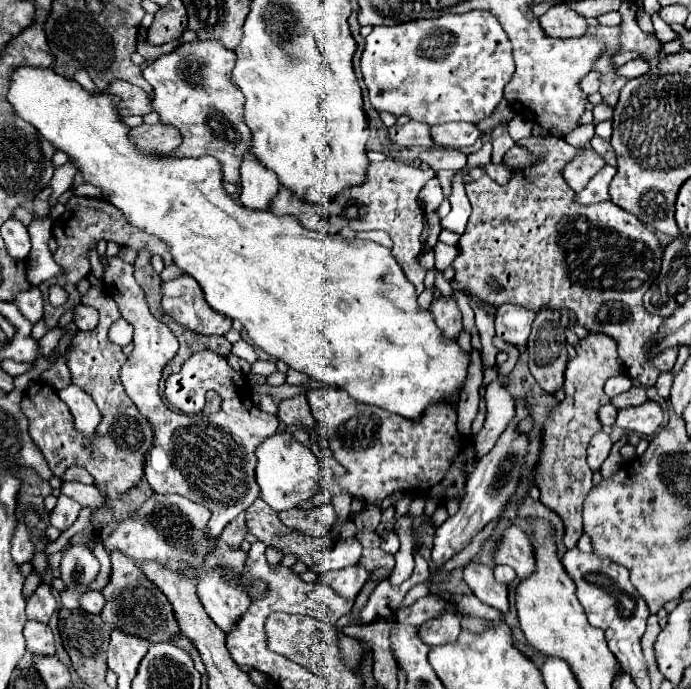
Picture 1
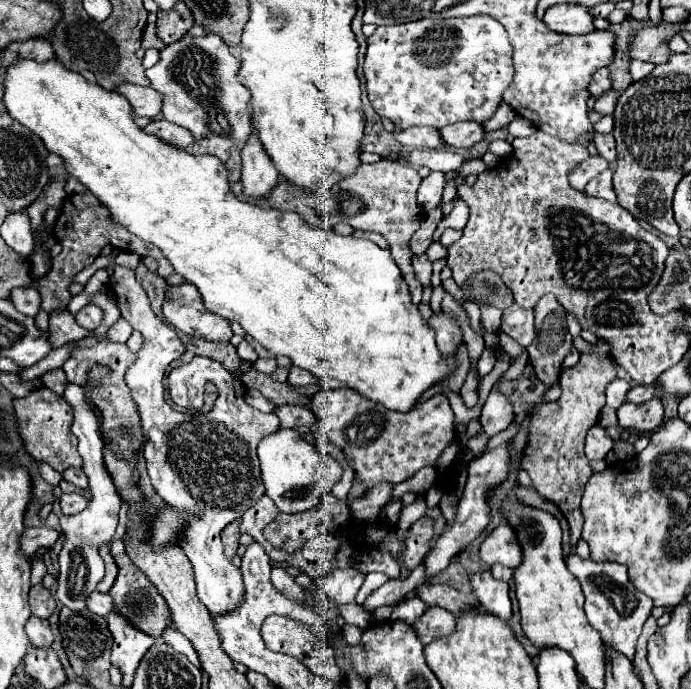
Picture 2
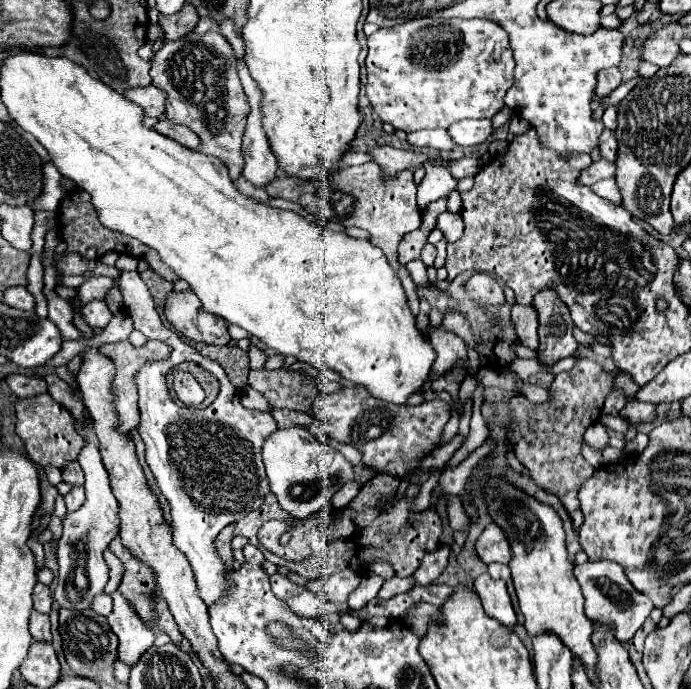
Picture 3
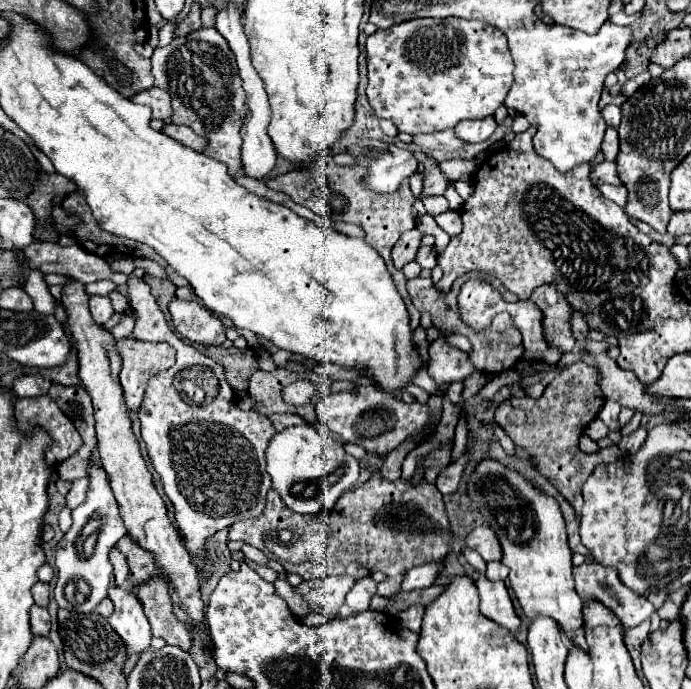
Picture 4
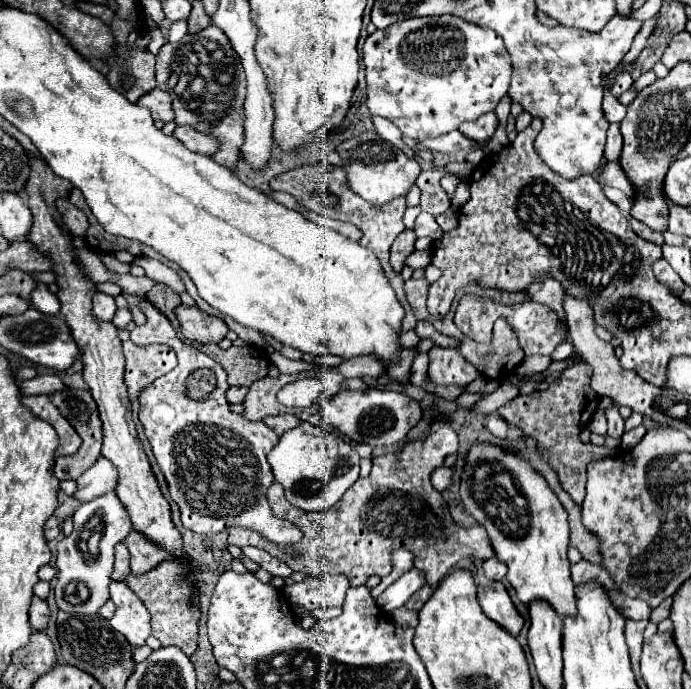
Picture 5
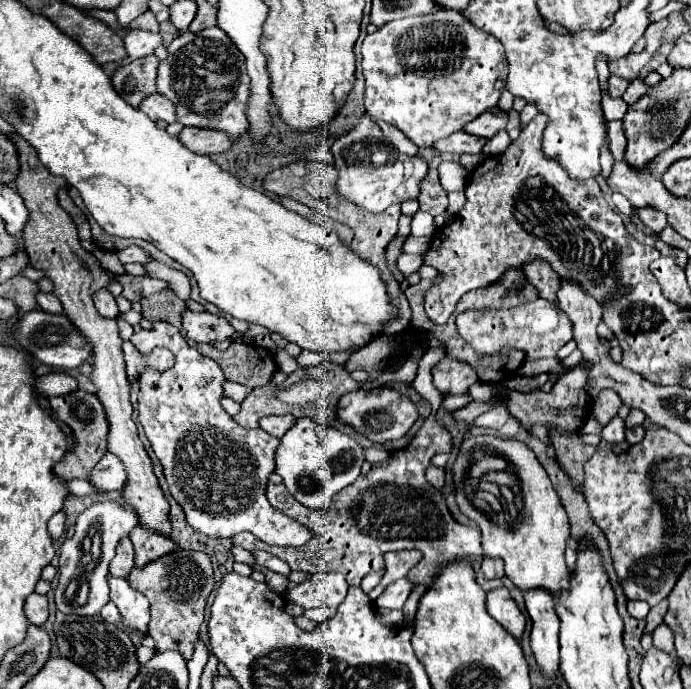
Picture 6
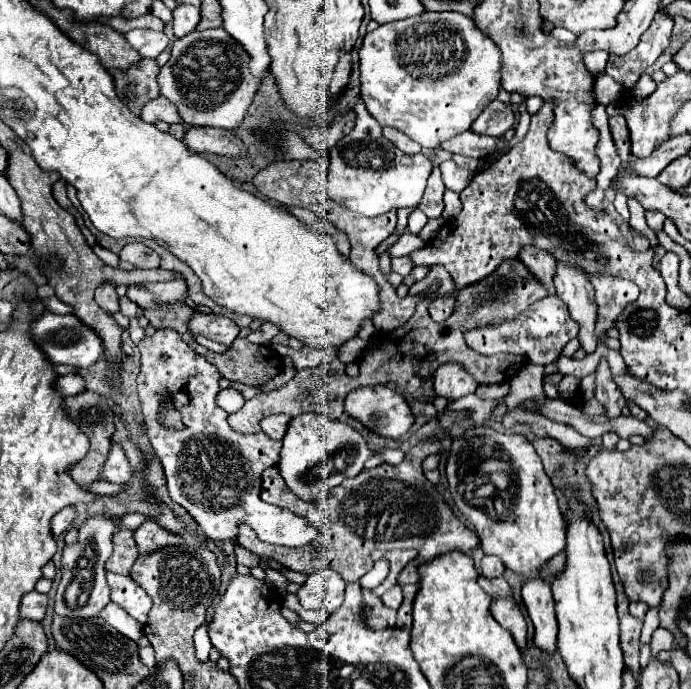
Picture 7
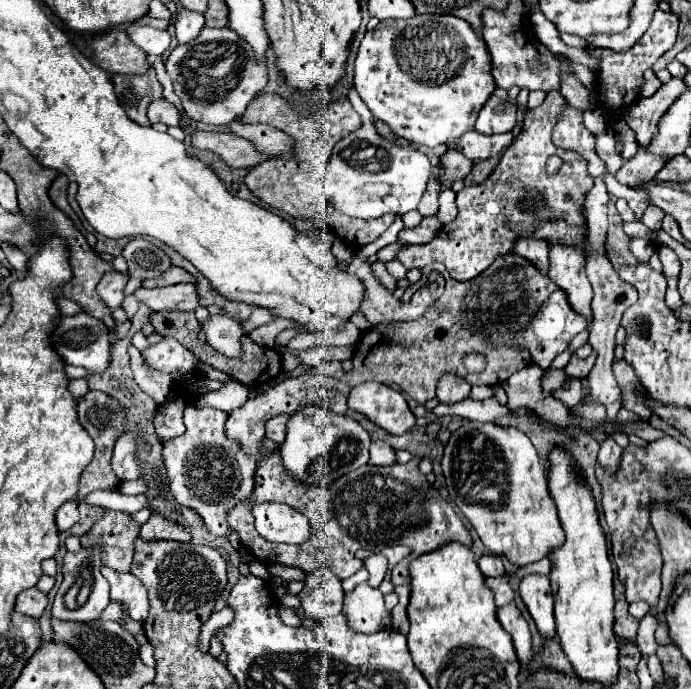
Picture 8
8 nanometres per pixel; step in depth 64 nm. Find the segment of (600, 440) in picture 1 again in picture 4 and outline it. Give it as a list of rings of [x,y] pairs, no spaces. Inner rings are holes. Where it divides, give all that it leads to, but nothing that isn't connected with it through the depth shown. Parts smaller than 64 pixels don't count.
[[[596,418],[596,420],[592,420],[592,424],[588,424],[586,434],[588,434],[592,440],[604,438],[604,436],[608,436],[608,426],[606,426],[600,418]]]

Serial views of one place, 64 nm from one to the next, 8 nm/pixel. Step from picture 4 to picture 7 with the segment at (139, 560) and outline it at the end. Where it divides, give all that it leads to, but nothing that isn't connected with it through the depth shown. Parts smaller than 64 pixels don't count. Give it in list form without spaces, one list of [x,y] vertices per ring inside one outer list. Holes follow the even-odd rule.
[[[146,520],[142,526],[138,526],[134,530],[134,540],[138,544],[140,554],[148,554],[148,552],[154,552],[154,550],[164,548],[164,546],[180,546],[180,544],[184,544],[182,536],[162,528],[156,520]]]

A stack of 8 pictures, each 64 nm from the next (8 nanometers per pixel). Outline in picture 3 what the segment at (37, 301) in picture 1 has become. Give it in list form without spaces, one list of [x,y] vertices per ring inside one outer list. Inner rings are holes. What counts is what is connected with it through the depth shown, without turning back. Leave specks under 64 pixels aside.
[[[14,286],[4,292],[4,304],[20,310],[34,310],[34,296],[26,290],[26,286]]]

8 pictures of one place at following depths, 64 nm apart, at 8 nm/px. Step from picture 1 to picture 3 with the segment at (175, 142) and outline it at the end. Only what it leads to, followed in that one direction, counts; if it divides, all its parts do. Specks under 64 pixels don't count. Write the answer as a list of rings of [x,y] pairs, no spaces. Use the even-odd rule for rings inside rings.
[[[160,120],[156,126],[154,126],[156,132],[180,142],[182,146],[190,148],[190,150],[198,150],[200,148],[200,138],[188,128],[188,126],[180,126],[180,124],[174,124],[170,120]]]

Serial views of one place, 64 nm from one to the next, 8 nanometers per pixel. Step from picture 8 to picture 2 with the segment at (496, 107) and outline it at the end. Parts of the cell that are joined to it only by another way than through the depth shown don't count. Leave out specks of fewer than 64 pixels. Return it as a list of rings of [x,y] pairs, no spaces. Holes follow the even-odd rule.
[[[456,122],[440,128],[440,134],[444,144],[454,148],[472,148],[476,142],[486,138],[484,126],[478,122]]]

